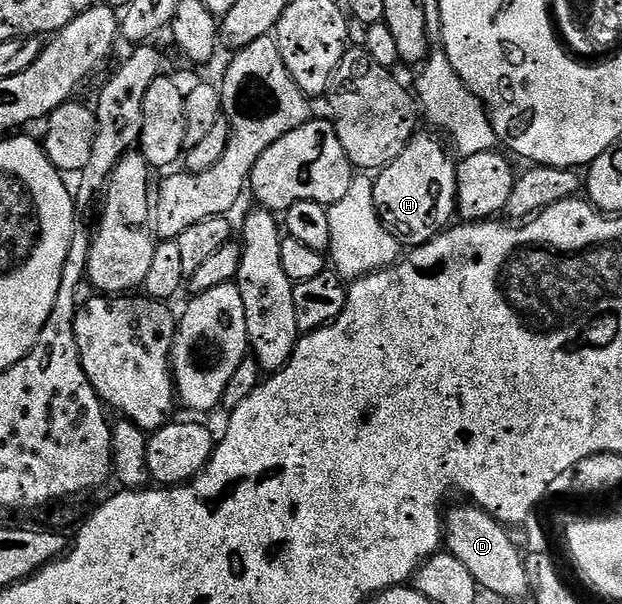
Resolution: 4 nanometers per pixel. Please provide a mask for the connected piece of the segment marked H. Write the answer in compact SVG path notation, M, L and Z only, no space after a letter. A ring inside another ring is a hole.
M421 131L384 168L379 169L372 200L376 203L375 215L394 233L397 241L407 236L424 236L435 240L453 223L452 215L458 212L456 203L456 170L439 135ZM436 135L436 136L431 136ZM452 220L452 221L451 221Z

